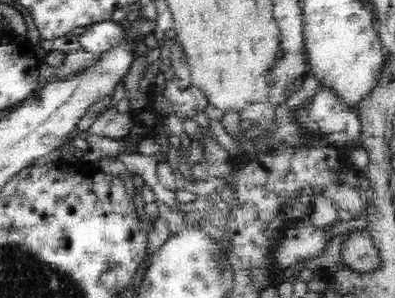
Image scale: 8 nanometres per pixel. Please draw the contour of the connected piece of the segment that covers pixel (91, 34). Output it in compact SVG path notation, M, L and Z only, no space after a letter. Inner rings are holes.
M114 20L92 22L85 26L84 32L77 39L83 51L99 55L120 45L124 32L121 23Z

